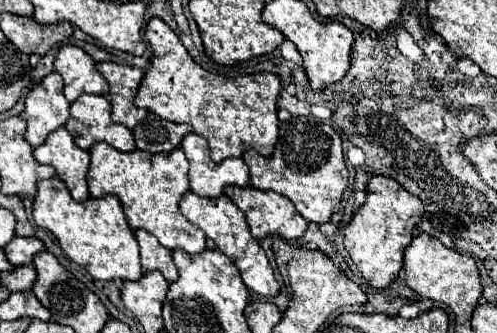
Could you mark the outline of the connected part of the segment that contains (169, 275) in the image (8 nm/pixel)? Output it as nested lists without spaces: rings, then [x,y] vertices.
[[[137,229],[135,231],[135,239],[139,243],[141,249],[141,265],[143,271],[161,271],[163,277],[167,281],[175,281],[177,279],[177,269],[171,261],[171,251],[165,249],[151,233],[147,233],[145,229]]]

